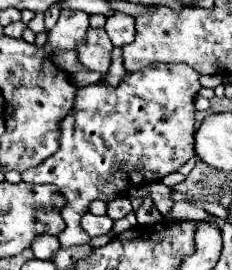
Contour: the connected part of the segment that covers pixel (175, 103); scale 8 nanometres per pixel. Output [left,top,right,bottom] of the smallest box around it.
[22,63,202,249]

